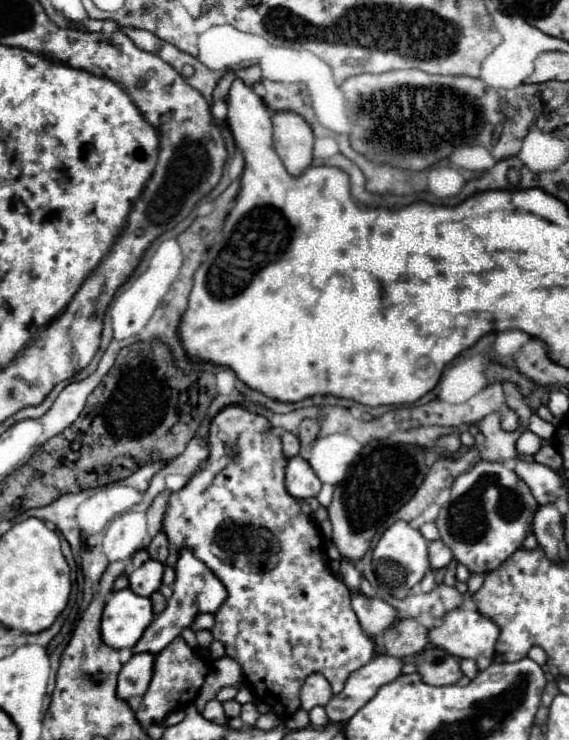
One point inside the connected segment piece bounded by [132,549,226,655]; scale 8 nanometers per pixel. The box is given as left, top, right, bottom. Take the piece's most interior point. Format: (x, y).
(197, 590)

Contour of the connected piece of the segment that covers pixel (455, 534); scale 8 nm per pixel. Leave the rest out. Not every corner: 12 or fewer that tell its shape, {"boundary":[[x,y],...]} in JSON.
{"boundary":[[506,463],[454,481],[436,527],[470,573],[498,569],[538,503]]}

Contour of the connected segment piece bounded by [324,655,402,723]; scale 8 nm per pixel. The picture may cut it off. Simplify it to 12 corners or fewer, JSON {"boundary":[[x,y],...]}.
{"boundary":[[378,655],[326,703],[346,723],[376,691],[400,677],[402,661]]}

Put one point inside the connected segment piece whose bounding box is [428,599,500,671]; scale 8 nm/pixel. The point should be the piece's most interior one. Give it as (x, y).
(464, 632)

